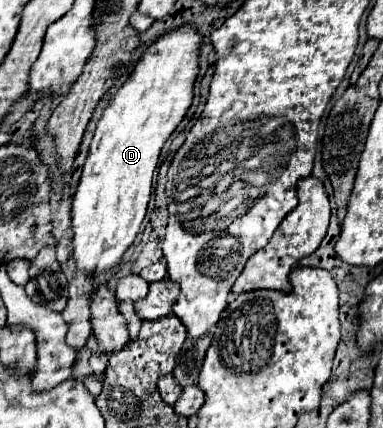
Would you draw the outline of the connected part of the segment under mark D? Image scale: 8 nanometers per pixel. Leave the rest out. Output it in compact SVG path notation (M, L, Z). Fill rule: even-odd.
M189 25L161 35L141 55L127 83L103 111L73 195L71 231L77 271L99 277L119 265L125 251L133 245L151 199L151 183L161 147L183 121L193 101L199 45L201 37Z

